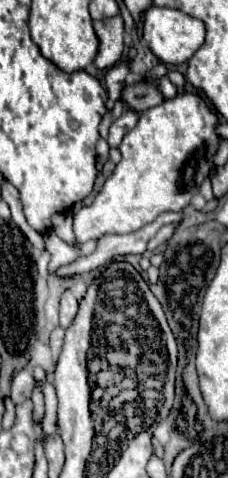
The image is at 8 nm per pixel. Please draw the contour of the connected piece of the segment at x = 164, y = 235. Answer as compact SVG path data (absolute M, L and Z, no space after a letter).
M168 224L168 226L160 228L160 230L158 230L158 234L148 242L146 250L148 250L148 252L154 252L158 246L162 246L164 242L168 242L168 240L170 240L170 236L174 234L174 228L176 228L176 224Z

